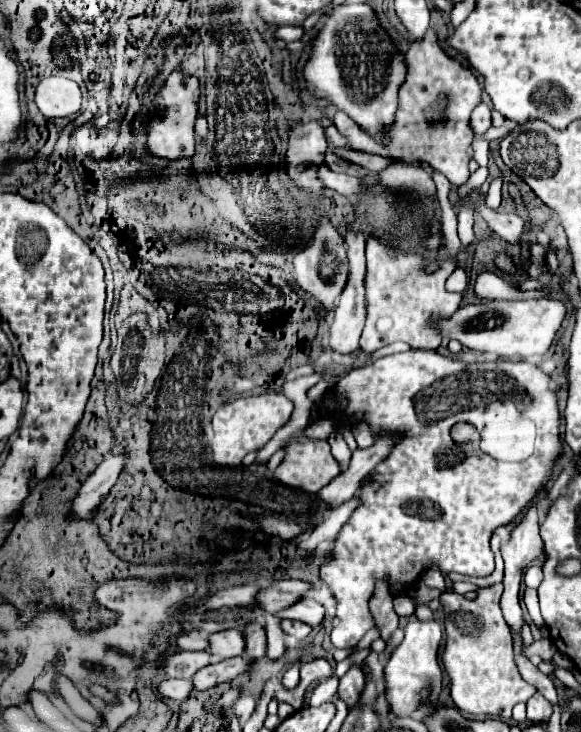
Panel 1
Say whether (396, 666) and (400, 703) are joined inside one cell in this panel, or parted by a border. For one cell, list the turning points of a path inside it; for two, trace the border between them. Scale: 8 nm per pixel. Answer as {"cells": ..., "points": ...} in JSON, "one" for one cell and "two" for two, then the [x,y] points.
{"cells":"one","points":[[410,682]]}

